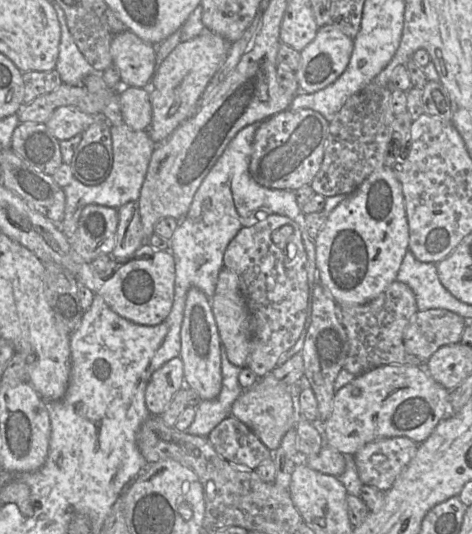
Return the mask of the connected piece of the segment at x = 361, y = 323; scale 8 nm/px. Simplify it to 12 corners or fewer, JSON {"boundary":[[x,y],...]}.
{"boundary":[[394,281],[377,298],[337,305],[354,376],[389,364],[424,365],[404,347],[418,312]]}

